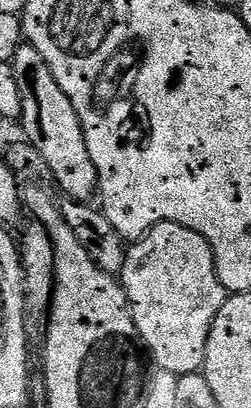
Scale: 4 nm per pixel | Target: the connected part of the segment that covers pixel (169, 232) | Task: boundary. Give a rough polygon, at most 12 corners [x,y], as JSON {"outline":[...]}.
{"outline":[[184,225],[129,244],[120,282],[153,366],[206,366],[228,298]]}

